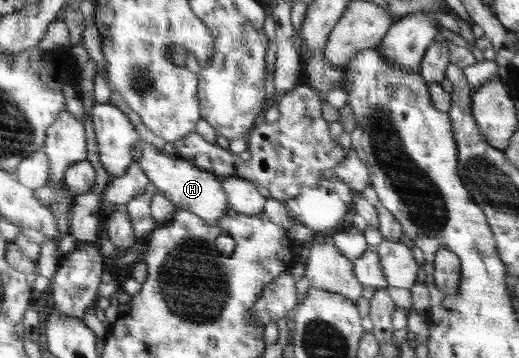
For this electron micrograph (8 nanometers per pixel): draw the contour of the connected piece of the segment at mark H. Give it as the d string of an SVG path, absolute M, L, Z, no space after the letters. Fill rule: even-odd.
M140 139L134 143L132 150L134 164L143 170L147 180L155 185L159 193L168 197L179 209L195 213L196 216L205 220L206 224L216 224L231 211L221 179L212 171L199 169L194 161L178 156L167 157L155 146Z

